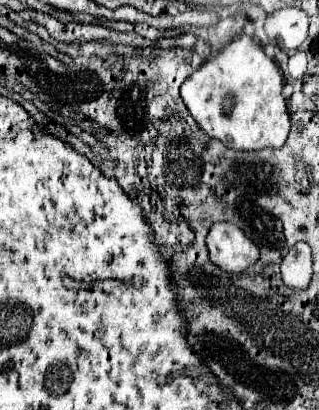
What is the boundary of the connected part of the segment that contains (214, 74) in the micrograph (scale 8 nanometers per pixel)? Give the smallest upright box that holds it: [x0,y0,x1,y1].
[181,34,291,150]

